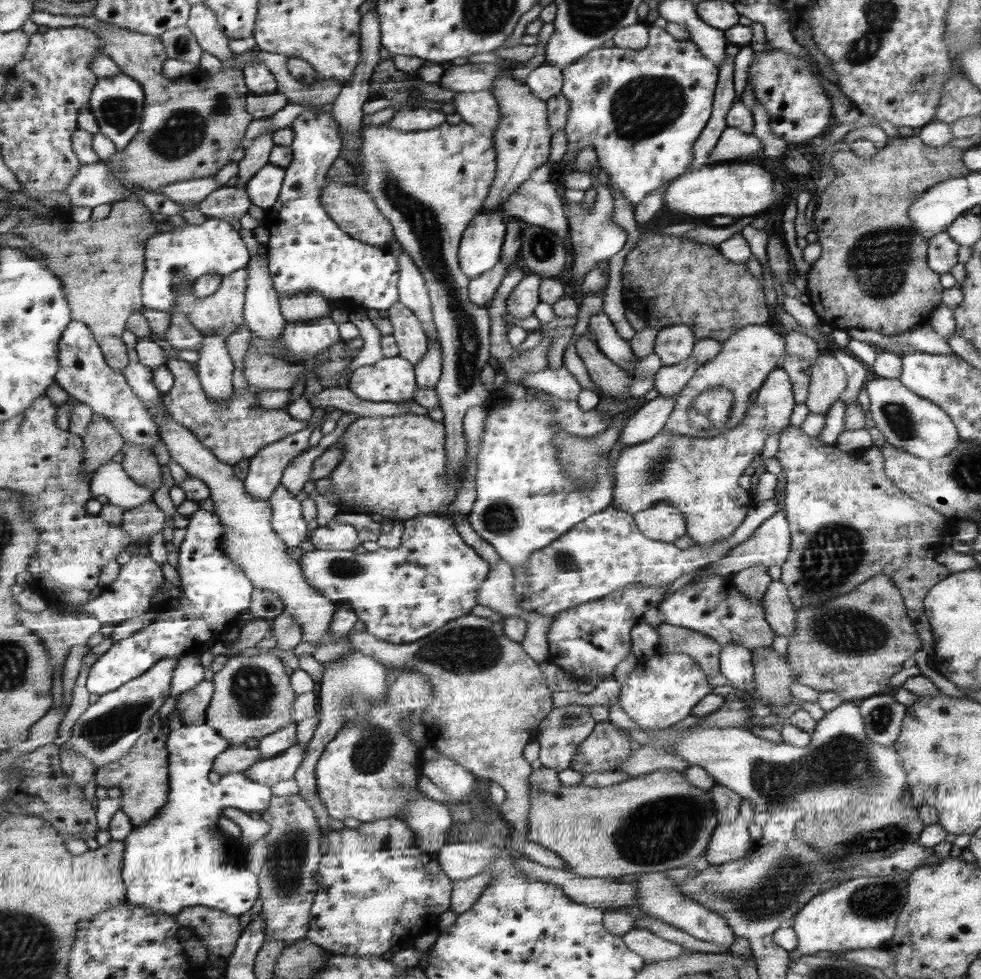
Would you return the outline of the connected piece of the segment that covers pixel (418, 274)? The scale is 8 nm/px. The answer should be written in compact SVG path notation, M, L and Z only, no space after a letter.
M402 250L397 258L399 266L401 266L400 301L417 315L417 319L421 321L421 327L425 329L428 340L429 338L439 339L439 343L441 343L437 324L434 320L430 292L423 273L415 265L415 260L405 253L405 250Z

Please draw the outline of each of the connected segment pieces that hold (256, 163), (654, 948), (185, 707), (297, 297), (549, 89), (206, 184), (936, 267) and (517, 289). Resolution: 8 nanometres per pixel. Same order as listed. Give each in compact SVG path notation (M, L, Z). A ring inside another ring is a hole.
M266 130L259 138L246 145L245 155L238 162L240 173L239 182L236 184L237 189L247 190L247 184L251 183L251 179L270 163L270 154L276 147L276 142L273 142L274 132L275 130Z
M629 929L627 932L624 932L620 938L623 940L623 943L626 944L627 948L631 951L634 951L635 954L638 954L645 962L655 962L660 960L667 960L673 957L676 957L681 953L694 953L695 951L689 952L687 949L682 948L677 944L667 942L658 938L655 934L647 929Z
M205 680L197 688L177 696L176 712L181 715L183 725L200 726L207 722L207 710L211 706L215 692L214 682Z
M293 294L280 296L282 314L287 322L311 322L329 317L330 302L322 294Z
M545 62L530 70L525 78L525 83L532 90L532 93L544 101L560 92L562 82L560 68Z
M208 177L170 184L161 191L161 194L183 206L185 204L195 204L195 202L202 203L205 199L209 199L211 194L219 190L217 178Z
M947 232L939 233L928 238L927 263L929 268L940 275L949 273L949 270L957 264L957 249L959 246L951 240Z
M527 273L517 281L505 301L508 318L524 319L534 314L533 308L540 302L538 297L540 280L540 276Z

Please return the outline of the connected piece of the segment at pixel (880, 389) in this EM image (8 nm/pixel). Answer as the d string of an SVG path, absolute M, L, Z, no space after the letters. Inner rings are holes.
M877 377L867 381L864 389L869 399L869 416L886 444L905 450L919 460L931 461L949 454L960 442L956 426L947 413L936 404L913 394L898 379Z

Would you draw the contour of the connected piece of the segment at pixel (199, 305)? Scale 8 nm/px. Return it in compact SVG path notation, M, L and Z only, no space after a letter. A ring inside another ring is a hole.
M245 266L233 274L225 275L220 289L206 297L196 295L194 284L186 285L183 281L179 281L174 288L174 308L171 314L187 315L191 325L199 329L204 337L219 335L229 338L239 330L239 326L246 325L244 306L249 278L250 270Z

